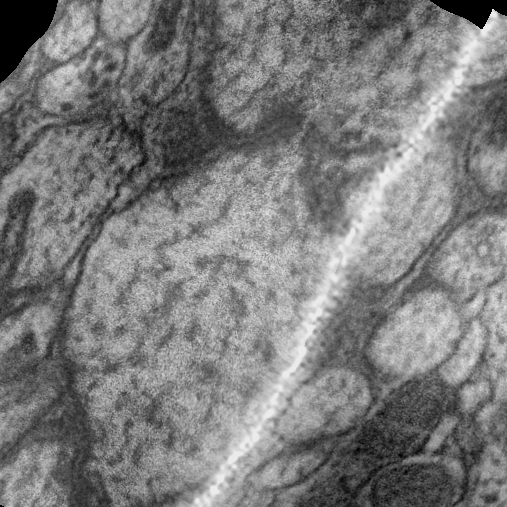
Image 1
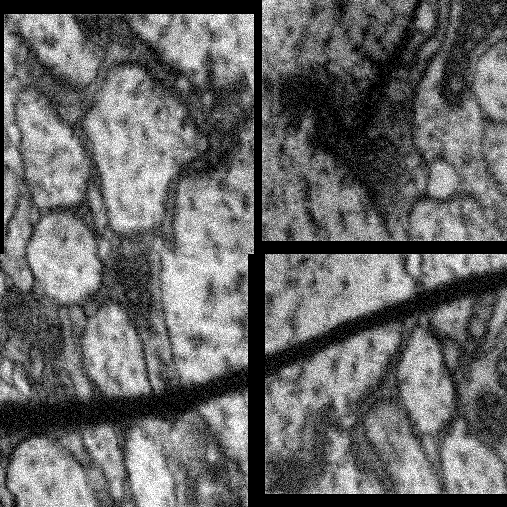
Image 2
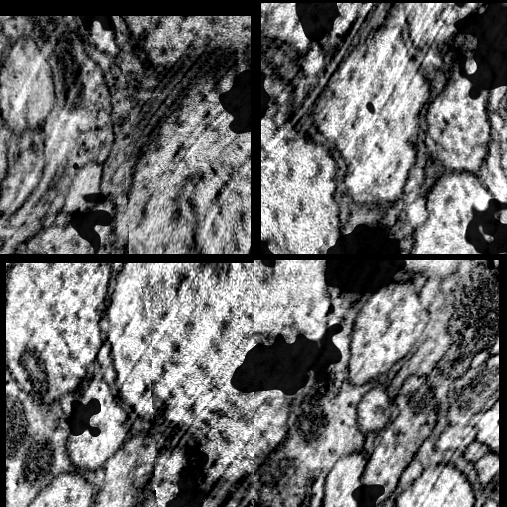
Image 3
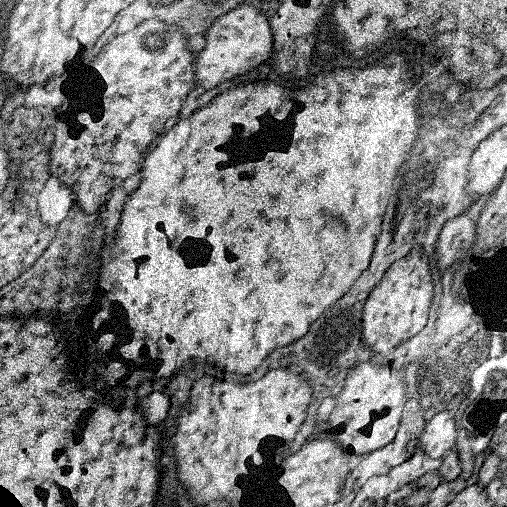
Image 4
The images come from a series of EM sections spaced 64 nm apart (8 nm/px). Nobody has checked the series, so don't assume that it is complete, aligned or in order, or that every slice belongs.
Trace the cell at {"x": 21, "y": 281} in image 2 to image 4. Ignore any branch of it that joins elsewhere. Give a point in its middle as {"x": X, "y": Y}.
{"x": 378, "y": 462}

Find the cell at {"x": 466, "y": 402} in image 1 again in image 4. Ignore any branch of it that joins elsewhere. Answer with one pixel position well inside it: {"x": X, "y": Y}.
{"x": 439, "y": 436}

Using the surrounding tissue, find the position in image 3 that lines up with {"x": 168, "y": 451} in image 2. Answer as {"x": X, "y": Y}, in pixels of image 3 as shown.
{"x": 321, "y": 480}

